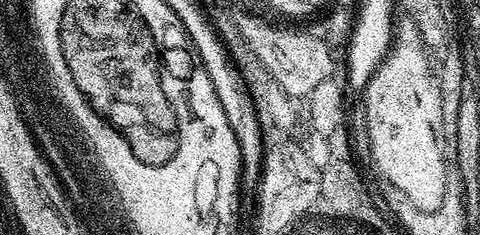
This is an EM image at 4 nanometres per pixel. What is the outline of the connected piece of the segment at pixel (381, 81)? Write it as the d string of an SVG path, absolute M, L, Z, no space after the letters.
M404 19L404 22L397 24L394 29L394 40L391 44L391 48L384 57L384 61L377 67L376 73L369 80L368 90L364 95L365 101L365 119L368 124L369 131L369 150L372 155L372 161L376 164L376 169L401 193L403 200L407 204L418 207L422 211L434 211L438 207L442 207L442 199L446 195L448 190L448 170L449 166L444 160L444 150L442 148L441 138L438 136L442 131L442 95L439 89L439 79L434 75L434 71L431 70L431 65L428 62L427 51L424 49L423 41L419 37L418 27L415 23L409 19Z

